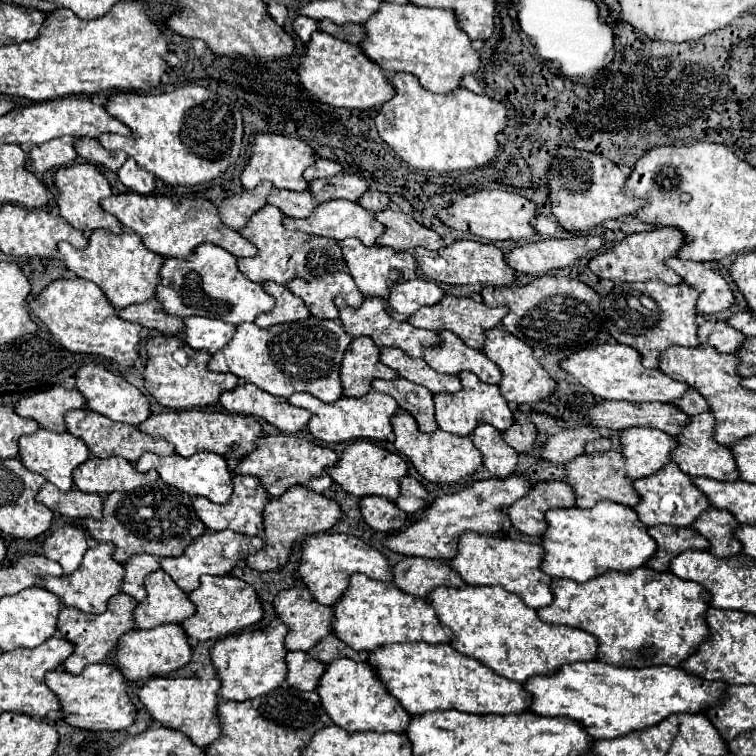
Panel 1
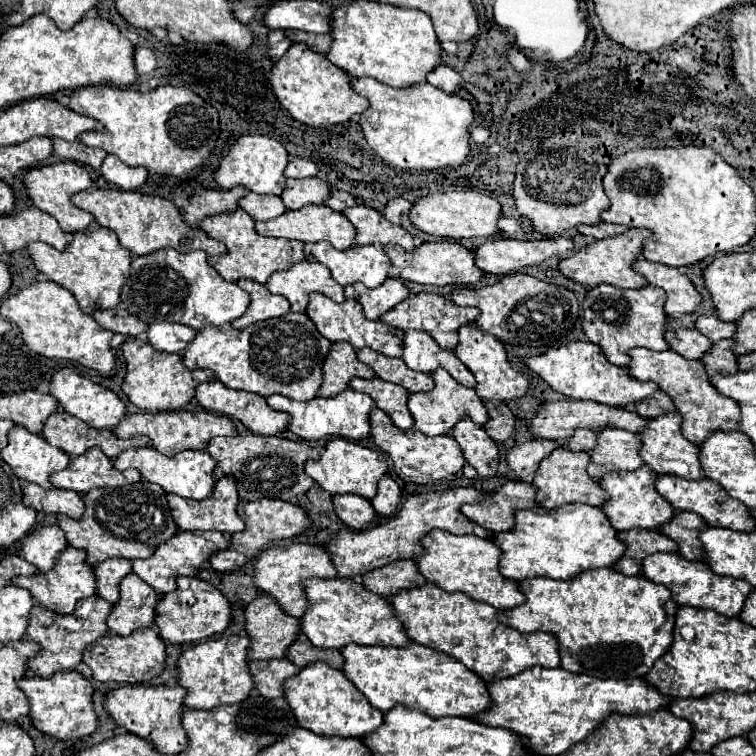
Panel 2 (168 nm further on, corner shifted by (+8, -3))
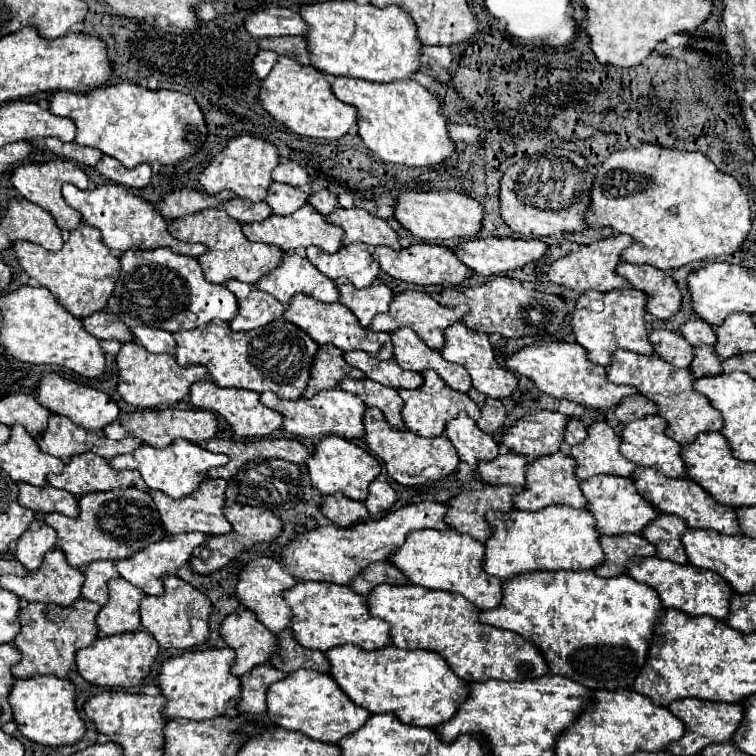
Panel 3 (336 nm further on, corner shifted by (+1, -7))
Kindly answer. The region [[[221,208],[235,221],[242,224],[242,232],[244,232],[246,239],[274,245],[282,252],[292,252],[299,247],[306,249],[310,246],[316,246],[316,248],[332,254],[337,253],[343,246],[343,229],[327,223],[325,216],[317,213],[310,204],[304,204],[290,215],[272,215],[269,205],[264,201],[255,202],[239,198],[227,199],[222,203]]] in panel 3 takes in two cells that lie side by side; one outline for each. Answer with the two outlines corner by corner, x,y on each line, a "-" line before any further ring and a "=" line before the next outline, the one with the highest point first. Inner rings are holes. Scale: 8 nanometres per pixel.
227,199
222,203
222,210
235,221
241,223
262,222
272,215
269,205
264,201
255,202
246,199
=
304,204
300,209
290,213
290,215
270,215
265,221
241,223
242,232
246,239
252,242
267,243
274,245
282,252
292,252
299,247
306,249
310,246
316,246
326,253
337,253
343,246
343,229
327,223
325,216
320,215
313,209
312,205

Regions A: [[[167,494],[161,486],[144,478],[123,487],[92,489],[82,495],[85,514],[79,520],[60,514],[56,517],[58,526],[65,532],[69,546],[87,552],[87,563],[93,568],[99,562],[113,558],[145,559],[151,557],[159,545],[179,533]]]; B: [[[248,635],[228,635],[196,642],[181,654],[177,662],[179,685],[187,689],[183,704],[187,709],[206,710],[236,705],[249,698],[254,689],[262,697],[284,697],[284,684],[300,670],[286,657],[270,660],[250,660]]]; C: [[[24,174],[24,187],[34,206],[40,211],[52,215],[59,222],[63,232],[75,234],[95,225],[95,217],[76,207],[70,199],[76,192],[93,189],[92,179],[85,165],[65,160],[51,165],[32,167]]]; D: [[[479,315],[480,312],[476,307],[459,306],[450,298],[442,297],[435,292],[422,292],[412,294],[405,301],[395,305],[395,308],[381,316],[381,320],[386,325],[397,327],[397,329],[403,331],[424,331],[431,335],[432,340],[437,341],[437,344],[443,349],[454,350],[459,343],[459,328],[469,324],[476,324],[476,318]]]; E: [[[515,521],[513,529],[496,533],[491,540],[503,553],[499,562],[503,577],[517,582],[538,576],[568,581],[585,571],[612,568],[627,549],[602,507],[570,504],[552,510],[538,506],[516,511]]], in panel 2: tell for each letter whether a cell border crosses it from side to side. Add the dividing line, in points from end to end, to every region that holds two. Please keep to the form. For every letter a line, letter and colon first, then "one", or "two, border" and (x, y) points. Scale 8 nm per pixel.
A: one
B: two, border (250, 660), (249, 668), (255, 688)
C: one
D: one
E: one

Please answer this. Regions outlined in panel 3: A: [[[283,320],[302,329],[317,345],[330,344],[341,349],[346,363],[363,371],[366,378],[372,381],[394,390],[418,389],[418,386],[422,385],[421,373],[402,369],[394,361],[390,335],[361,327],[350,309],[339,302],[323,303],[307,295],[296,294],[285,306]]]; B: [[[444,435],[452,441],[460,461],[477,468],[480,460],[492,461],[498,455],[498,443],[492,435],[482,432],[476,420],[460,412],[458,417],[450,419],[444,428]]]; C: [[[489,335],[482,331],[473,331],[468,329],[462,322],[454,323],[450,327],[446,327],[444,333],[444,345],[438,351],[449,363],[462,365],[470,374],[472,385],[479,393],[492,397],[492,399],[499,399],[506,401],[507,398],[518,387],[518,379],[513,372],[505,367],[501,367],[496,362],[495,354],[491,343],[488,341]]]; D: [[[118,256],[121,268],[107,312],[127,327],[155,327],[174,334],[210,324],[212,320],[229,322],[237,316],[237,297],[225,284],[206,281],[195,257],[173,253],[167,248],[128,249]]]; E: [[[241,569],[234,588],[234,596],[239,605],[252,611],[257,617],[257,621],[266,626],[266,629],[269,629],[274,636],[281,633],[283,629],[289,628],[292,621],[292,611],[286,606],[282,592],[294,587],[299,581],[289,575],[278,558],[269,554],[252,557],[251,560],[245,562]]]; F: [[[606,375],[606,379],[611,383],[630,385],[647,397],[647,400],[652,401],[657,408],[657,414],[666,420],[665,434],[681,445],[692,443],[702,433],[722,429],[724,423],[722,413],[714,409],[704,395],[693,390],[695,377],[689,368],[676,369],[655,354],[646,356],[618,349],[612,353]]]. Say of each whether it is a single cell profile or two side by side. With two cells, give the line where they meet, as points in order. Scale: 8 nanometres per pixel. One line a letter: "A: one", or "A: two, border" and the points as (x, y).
A: two, border (343, 352), (361, 349), (375, 358), (392, 358)
B: one
C: one
D: one
E: one
F: one

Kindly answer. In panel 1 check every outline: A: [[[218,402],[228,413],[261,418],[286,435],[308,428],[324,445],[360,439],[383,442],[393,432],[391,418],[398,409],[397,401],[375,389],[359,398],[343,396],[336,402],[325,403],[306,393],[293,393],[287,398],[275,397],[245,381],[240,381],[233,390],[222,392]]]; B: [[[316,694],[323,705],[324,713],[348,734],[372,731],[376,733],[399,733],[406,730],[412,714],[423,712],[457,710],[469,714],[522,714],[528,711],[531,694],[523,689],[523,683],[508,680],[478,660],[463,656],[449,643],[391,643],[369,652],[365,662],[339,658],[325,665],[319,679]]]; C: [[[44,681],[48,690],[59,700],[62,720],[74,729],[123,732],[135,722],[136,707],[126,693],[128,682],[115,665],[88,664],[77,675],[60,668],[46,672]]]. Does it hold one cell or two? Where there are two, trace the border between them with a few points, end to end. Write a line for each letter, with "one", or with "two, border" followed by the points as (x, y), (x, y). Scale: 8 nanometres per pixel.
A: two, border (286, 398), (292, 405), (303, 407), (311, 414), (306, 423), (307, 427)
B: two, border (367, 661), (385, 689), (410, 715)
C: one

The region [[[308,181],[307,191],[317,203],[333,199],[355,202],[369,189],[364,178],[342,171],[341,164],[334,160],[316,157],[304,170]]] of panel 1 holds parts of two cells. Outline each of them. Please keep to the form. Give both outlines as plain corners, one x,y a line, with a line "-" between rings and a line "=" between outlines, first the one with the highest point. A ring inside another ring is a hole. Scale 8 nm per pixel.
316,157
311,166
304,170
305,180
312,181
317,178
328,178
342,171
341,164
334,160
=
341,171
335,176
308,181
306,189
317,203
333,199
355,202
369,187
364,178

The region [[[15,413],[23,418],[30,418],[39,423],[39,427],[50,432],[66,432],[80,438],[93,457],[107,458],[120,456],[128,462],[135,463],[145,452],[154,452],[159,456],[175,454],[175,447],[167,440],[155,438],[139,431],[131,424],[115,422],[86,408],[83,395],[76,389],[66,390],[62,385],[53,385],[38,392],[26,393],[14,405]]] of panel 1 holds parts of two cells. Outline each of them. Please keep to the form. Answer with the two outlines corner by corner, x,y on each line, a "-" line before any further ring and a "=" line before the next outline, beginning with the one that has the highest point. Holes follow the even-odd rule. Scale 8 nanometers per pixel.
53,385
38,392
26,393
14,405
15,413
39,423
50,432
66,432
66,412
84,408
83,395
76,389
66,390
62,385
=
86,406
76,410
66,412
64,417
66,431
84,442
93,457
107,458
111,455
120,456
128,462
135,463
137,459
145,452
154,452
159,456
175,454
175,447
167,440
155,438
139,431
139,429
131,424
115,422
103,417
92,410
88,410

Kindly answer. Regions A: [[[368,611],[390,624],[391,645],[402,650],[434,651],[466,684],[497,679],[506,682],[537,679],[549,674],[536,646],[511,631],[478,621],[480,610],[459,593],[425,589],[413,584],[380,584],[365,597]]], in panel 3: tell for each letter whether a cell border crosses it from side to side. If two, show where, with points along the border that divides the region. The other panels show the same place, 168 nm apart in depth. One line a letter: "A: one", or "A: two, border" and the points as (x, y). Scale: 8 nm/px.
A: one

